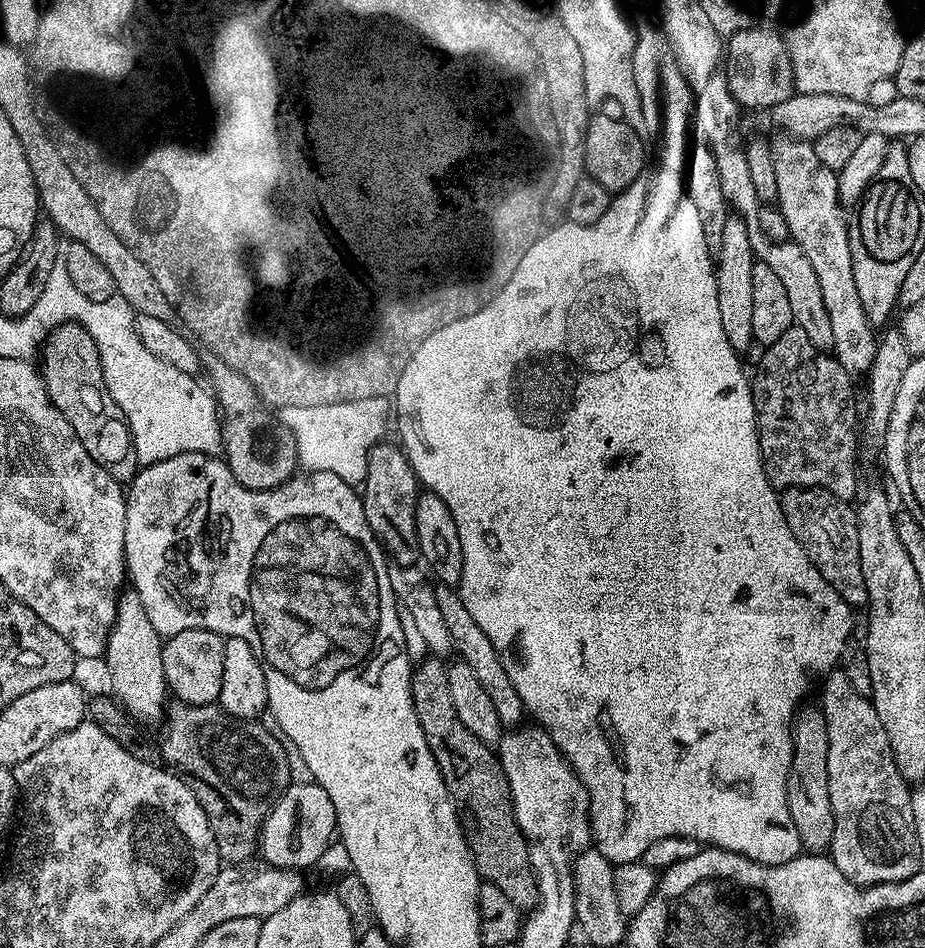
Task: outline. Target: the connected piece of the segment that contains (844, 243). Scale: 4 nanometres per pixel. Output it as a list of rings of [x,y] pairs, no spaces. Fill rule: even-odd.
[[[784,138],[780,145],[773,147],[772,154],[777,183],[774,204],[782,218],[786,218],[789,237],[802,246],[802,254],[810,258],[810,266],[818,274],[822,302],[826,302],[826,314],[830,318],[831,355],[850,374],[867,374],[870,362],[874,362],[878,332],[866,318],[858,298],[858,286],[854,286],[852,251],[848,245],[850,224],[844,221],[845,209],[839,202],[837,173],[818,162],[818,154],[814,154],[807,140]]]

